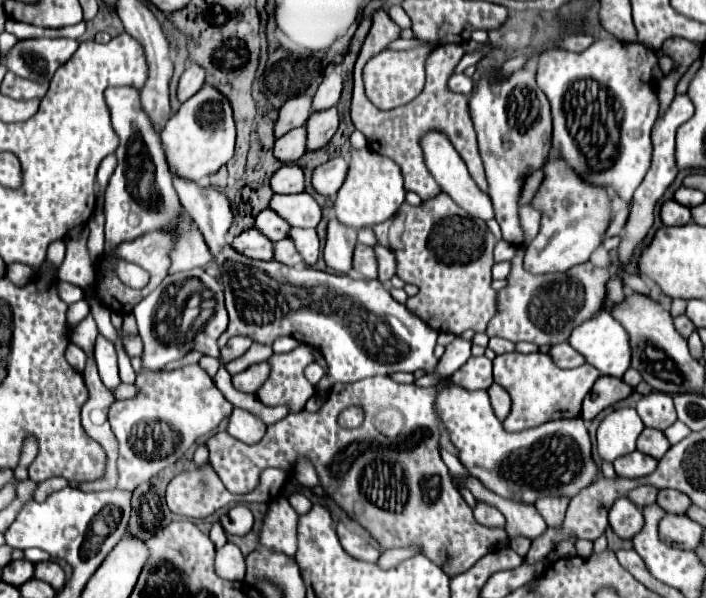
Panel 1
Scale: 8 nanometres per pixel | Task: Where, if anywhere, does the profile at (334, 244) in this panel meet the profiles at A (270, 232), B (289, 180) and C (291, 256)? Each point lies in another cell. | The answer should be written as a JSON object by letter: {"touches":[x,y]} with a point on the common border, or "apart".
{"A":"apart","B":"apart","C":"apart"}

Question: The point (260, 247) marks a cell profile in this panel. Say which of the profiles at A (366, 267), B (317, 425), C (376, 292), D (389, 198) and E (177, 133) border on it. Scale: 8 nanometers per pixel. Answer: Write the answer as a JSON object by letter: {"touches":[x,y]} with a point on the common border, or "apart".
{"A":"apart","B":"apart","C":{"touches":[246,256]},"D":"apart","E":"apart"}

